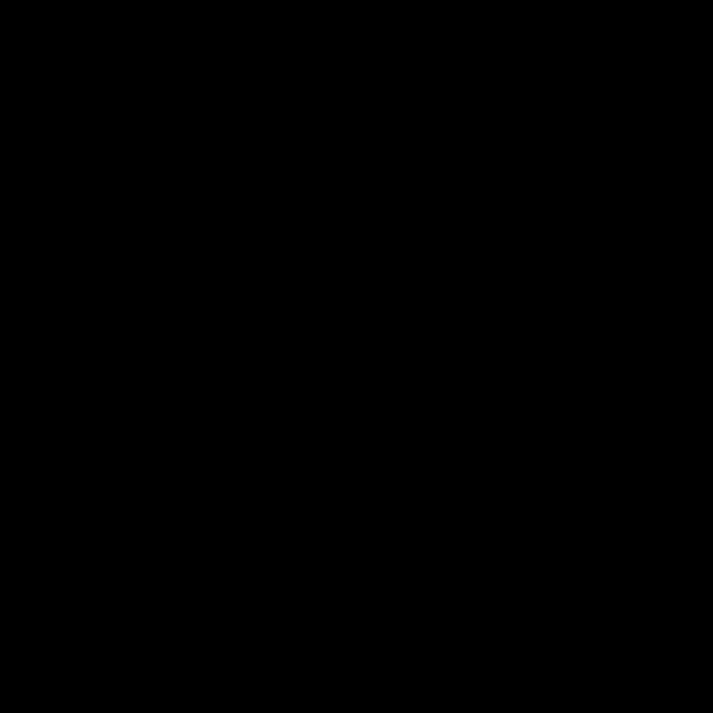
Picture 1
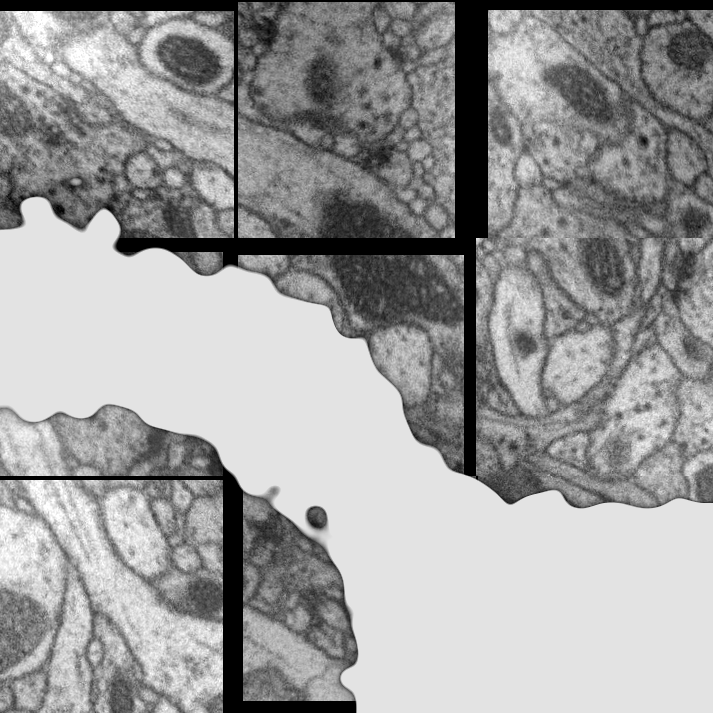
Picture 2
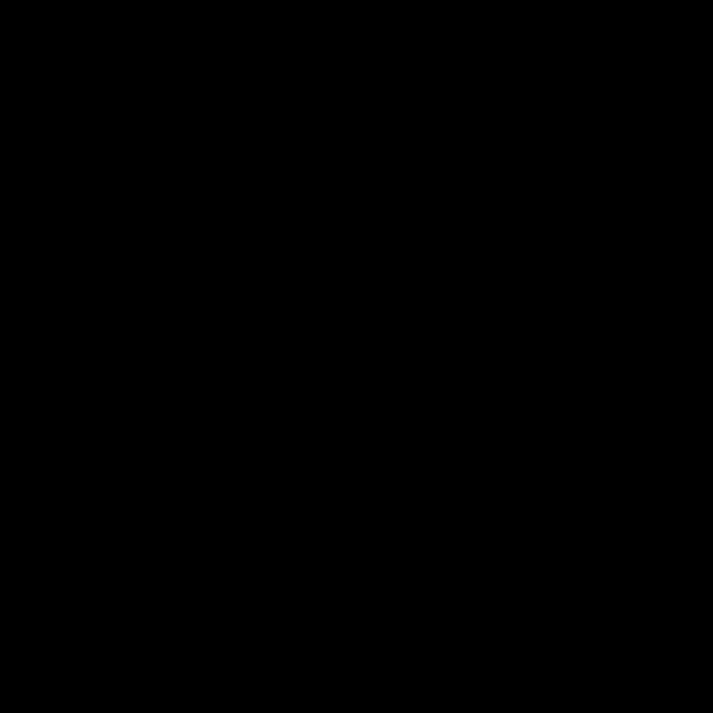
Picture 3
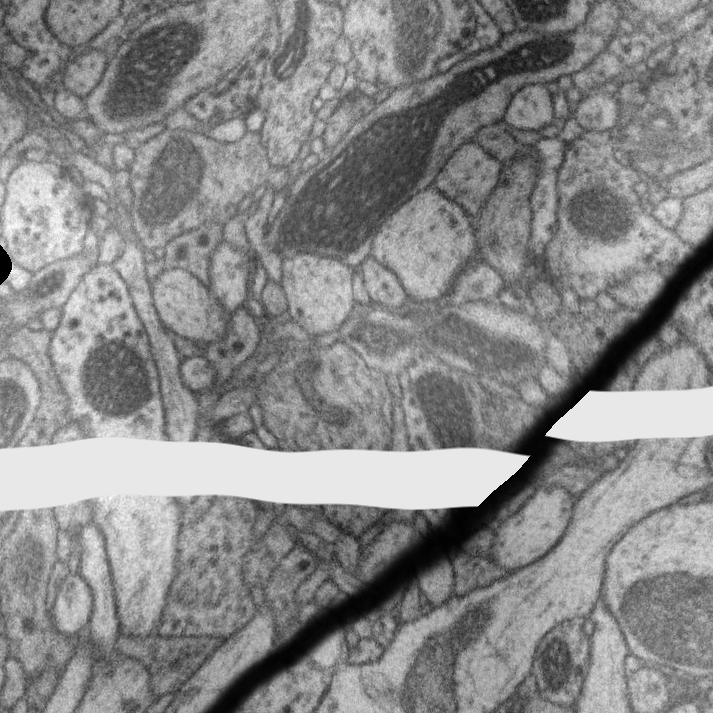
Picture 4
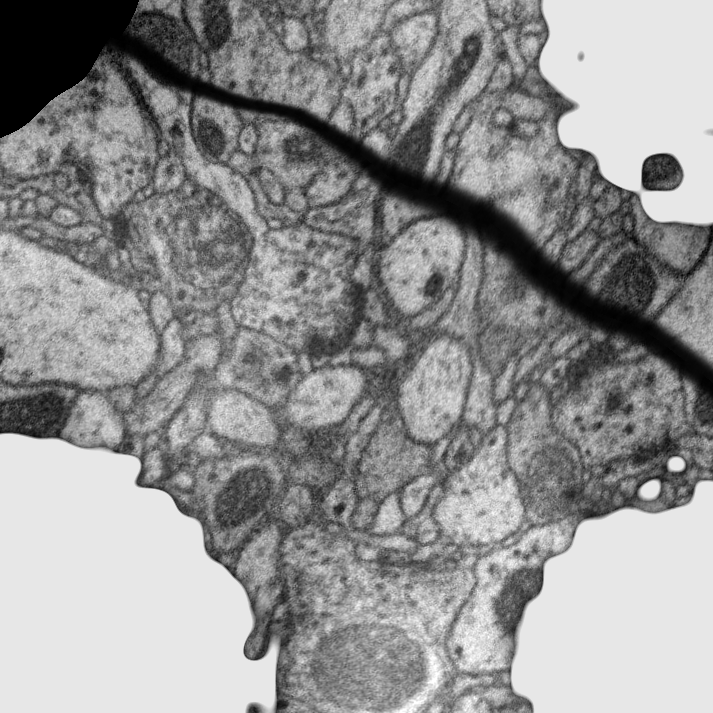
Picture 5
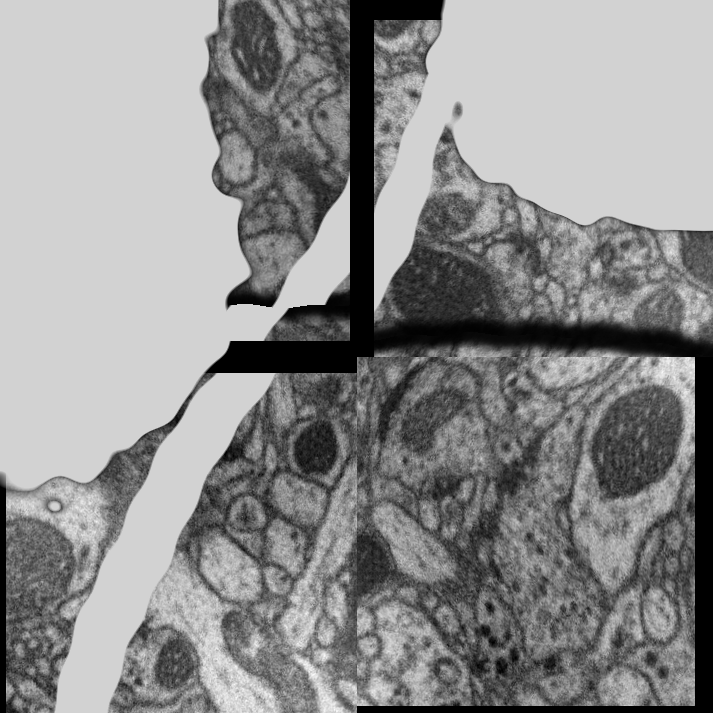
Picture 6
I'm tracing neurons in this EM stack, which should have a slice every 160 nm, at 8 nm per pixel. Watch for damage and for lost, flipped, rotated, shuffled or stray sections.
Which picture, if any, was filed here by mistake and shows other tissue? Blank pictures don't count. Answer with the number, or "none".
none

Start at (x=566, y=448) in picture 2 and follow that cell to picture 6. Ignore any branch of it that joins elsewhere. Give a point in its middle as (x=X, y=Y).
(x=532, y=408)

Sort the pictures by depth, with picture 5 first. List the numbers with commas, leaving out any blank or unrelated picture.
5, 6, 4, 2

